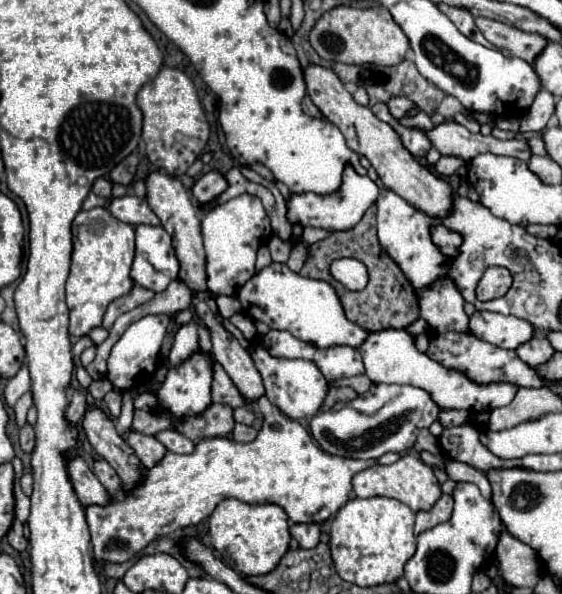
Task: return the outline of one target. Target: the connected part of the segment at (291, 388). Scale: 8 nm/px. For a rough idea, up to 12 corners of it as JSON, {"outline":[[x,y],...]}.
{"outline":[[251,357],[267,399],[289,419],[313,417],[327,381],[313,361]]}

